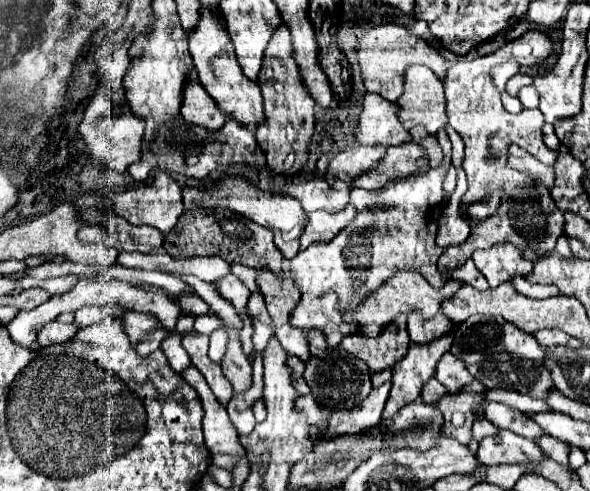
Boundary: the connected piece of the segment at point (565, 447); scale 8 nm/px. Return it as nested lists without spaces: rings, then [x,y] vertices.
[[[541,436],[535,442],[539,448],[545,450],[547,456],[551,456],[551,460],[568,467],[569,444],[561,442],[557,438],[551,438],[551,436]]]

